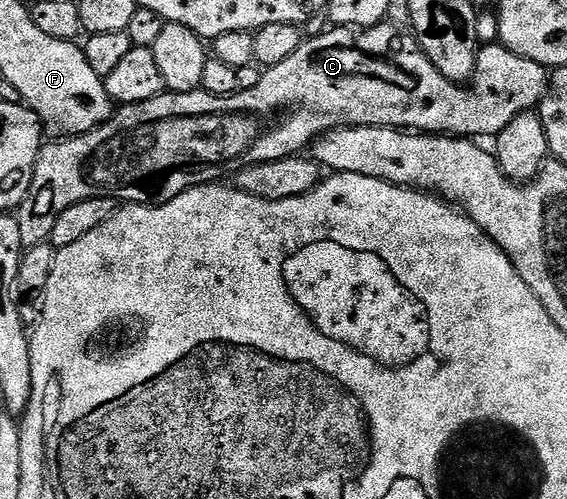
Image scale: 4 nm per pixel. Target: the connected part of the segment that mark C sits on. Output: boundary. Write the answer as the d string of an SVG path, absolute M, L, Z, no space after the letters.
M385 20L379 22L377 26L369 26L367 28L336 26L331 29L326 31L325 34L318 35L317 38L310 39L309 42L308 39L301 41L300 47L290 56L286 56L286 60L282 60L282 64L267 67L261 73L258 84L254 84L254 88L240 90L235 94L228 94L224 98L207 94L202 88L191 90L185 94L165 92L159 94L157 98L151 98L145 102L120 106L111 118L108 118L102 125L96 127L95 130L75 136L64 136L59 140L52 140L56 142L50 143L51 141L49 141L47 144L41 145L40 155L34 168L32 183L16 214L18 228L22 231L22 245L25 248L45 245L51 239L54 232L54 224L58 220L58 216L62 216L62 212L66 212L66 208L70 208L70 204L78 204L82 200L90 200L91 198L113 197L124 204L161 206L195 186L207 186L219 183L223 179L220 178L223 174L234 176L239 170L247 166L303 155L316 139L321 138L326 132L337 130L343 126L394 126L403 128L409 132L431 132L436 136L463 136L469 140L484 140L480 138L492 140L495 139L497 134L502 132L502 128L506 128L506 124L510 124L510 120L522 116L527 110L536 110L540 105L540 101L544 98L544 94L548 91L549 67L538 64L526 56L518 56L518 52L514 52L509 46L503 44L481 45L476 52L476 70L472 74L471 82L461 84L446 80L446 76L442 76L442 72L438 72L438 68L434 68L434 64L430 64L428 57L420 51L420 46L416 43L415 37L408 32L403 34L400 31L403 29L391 21Z

